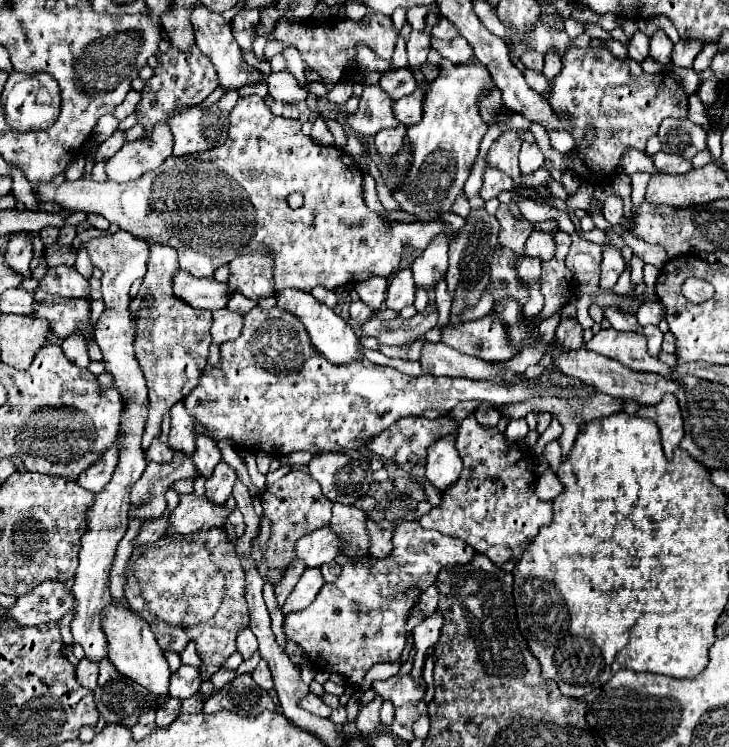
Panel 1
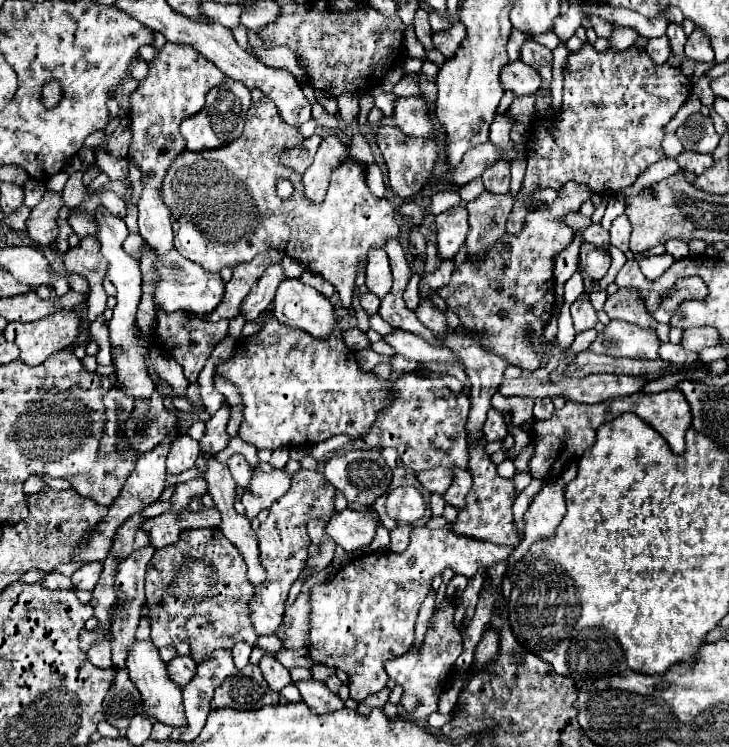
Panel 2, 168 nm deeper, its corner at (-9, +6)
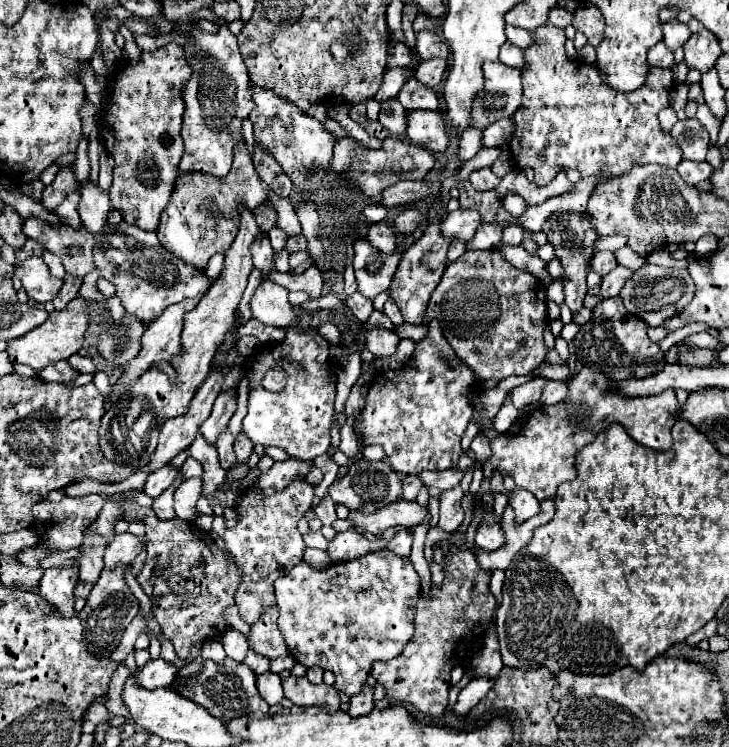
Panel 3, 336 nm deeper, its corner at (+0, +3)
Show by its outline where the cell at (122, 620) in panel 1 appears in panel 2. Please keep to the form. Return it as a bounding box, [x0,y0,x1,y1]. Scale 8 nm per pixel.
[126,641,186,727]

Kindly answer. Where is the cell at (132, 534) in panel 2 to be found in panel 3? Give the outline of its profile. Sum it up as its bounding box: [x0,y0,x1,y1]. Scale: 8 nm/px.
[79,568,139,656]

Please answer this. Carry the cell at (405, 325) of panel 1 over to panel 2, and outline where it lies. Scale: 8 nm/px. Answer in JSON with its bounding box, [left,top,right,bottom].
[438,183,594,371]

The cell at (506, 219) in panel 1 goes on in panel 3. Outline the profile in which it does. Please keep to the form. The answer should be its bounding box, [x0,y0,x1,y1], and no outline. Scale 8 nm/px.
[509,24,683,186]

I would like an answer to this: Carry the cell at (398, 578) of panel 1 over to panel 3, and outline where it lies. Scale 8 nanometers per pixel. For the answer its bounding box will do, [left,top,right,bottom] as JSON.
[275,550,421,696]

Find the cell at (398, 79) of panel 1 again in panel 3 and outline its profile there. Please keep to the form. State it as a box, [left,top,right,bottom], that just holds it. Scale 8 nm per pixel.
[397,78,439,110]

